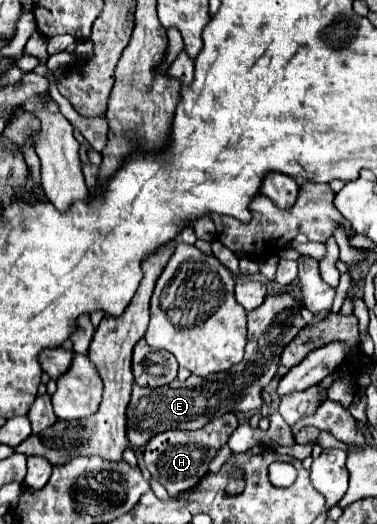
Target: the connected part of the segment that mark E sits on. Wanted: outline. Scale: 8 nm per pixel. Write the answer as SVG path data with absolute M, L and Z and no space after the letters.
M273 291L265 297L265 301L257 309L247 313L249 341L241 365L235 365L229 371L209 377L191 375L183 383L173 381L171 385L163 385L157 389L145 389L135 385L127 409L127 437L131 447L143 447L153 435L169 429L199 429L211 419L217 419L229 411L237 413L237 411L261 409L259 393L275 377L283 347L299 333L299 329L305 327L301 317L303 305L293 301L295 297L291 293Z

